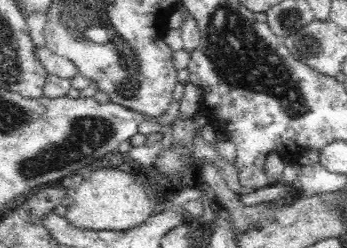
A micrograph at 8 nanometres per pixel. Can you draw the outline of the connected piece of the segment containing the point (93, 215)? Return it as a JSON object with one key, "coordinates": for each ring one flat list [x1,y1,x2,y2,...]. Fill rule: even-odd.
{"coordinates":[[101,167,89,172,70,199,64,218,69,225,82,230,131,230,154,213,153,202,136,176,119,168]]}

